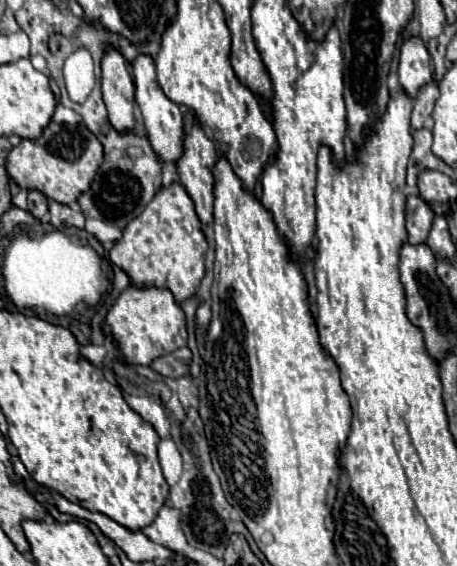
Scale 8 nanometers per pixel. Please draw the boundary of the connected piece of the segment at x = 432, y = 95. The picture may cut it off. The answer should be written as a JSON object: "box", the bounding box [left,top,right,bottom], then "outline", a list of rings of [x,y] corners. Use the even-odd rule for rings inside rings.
{"box":[411,83,439,129],"outline":[[[433,83],[425,85],[419,93],[419,97],[413,101],[413,113],[411,113],[411,129],[421,129],[425,119],[433,113],[433,105],[435,105],[435,99],[437,99],[439,91]]]}

